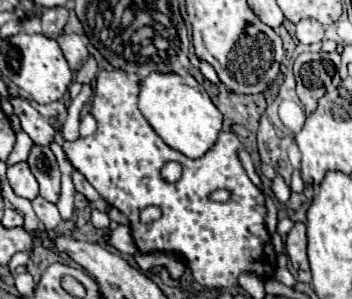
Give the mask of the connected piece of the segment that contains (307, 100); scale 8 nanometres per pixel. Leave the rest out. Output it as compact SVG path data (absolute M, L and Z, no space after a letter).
M298 65L297 68L294 69L296 93L297 96L299 96L299 100L303 102L303 106L305 106L305 112L311 114L311 112L317 108L317 100L325 94L325 88L309 88L309 86L305 86L299 74L300 69L301 65Z

